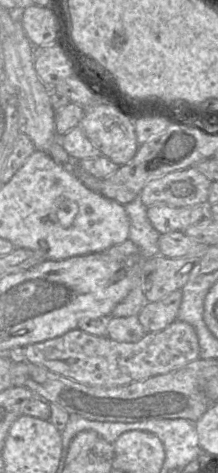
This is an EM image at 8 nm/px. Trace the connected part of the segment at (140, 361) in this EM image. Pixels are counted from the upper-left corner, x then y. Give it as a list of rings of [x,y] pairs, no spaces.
[[[176,320],[166,328],[147,333],[134,343],[117,342],[80,329],[43,342],[23,347],[25,361],[41,365],[76,382],[98,387],[118,387],[166,374],[200,359],[200,346],[195,328]]]

